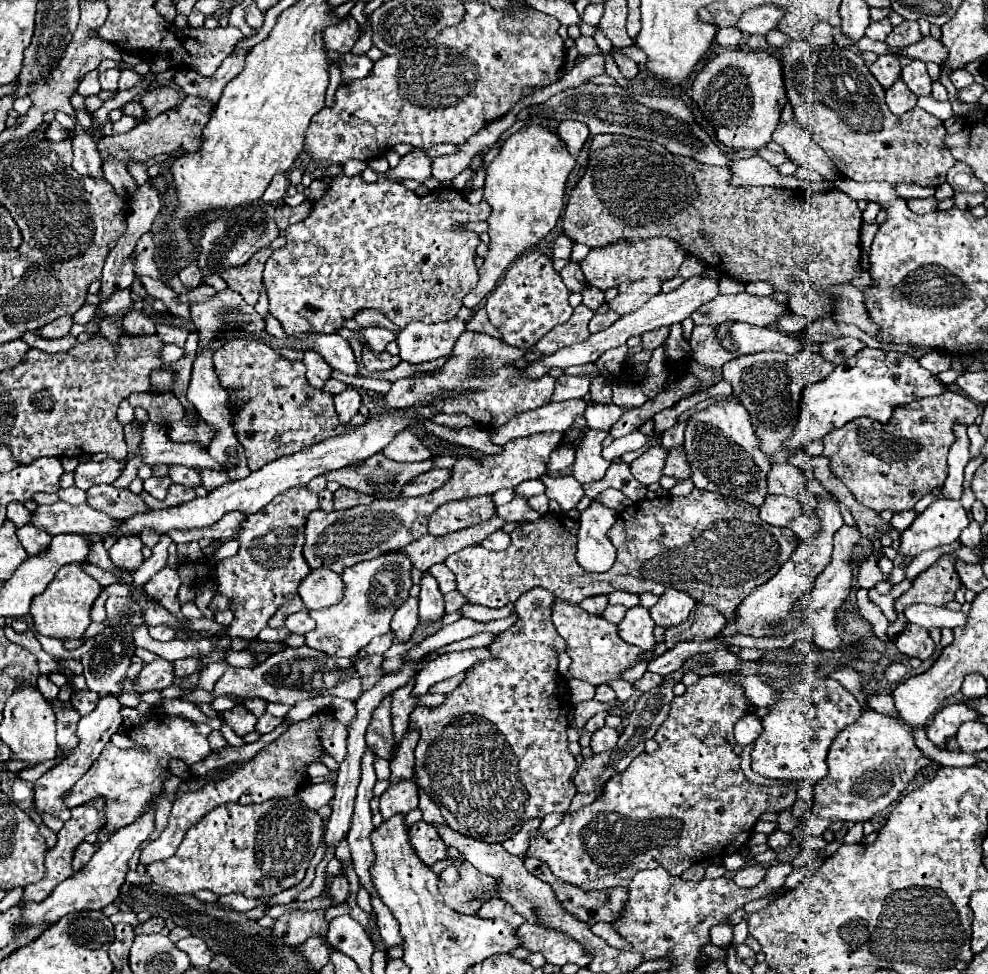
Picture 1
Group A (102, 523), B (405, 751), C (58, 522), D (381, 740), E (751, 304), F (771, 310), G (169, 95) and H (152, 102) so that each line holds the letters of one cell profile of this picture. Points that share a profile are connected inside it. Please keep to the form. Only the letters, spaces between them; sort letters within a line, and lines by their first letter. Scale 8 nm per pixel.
A C
B
D
E F
G H

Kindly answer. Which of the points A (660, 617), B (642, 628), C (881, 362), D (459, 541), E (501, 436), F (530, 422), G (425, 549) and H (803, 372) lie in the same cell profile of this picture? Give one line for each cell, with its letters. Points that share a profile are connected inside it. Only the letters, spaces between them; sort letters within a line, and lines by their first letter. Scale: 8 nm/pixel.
A
B
C
D G
E F
H

